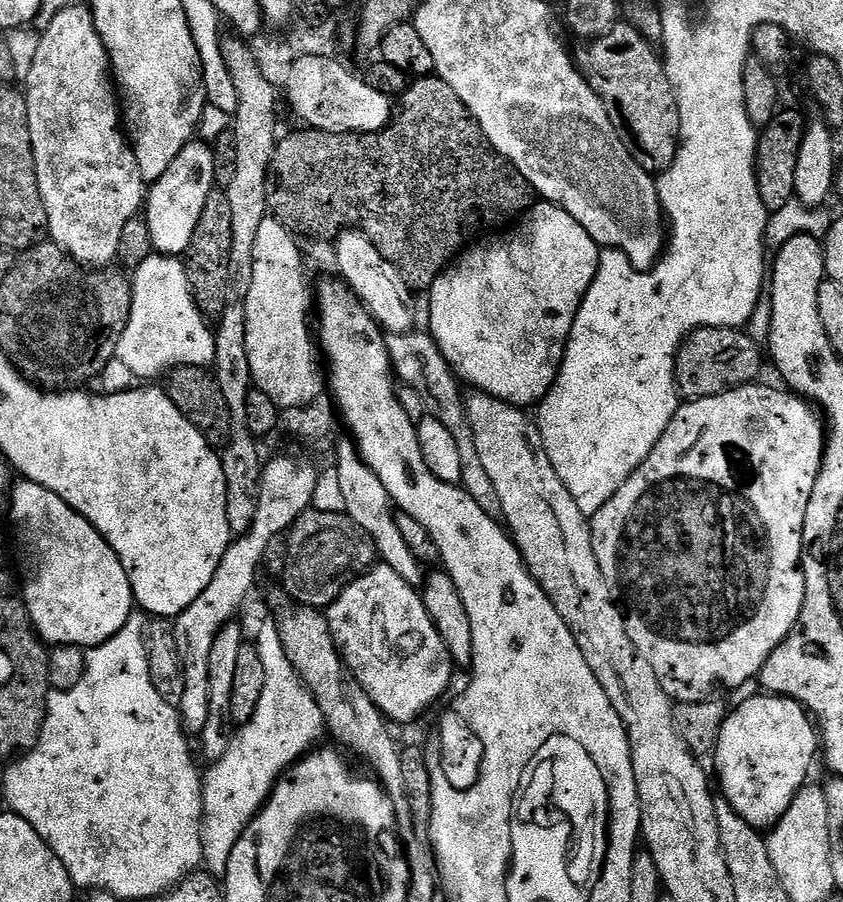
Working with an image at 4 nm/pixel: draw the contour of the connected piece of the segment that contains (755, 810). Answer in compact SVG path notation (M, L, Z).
M759 695L742 701L727 713L714 759L726 803L750 826L771 830L784 817L801 788L809 783L808 771L818 760L818 728L804 705L796 700Z

